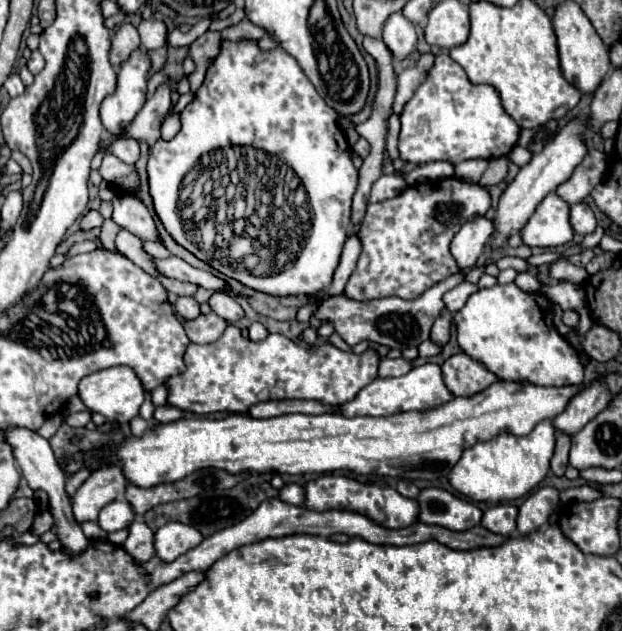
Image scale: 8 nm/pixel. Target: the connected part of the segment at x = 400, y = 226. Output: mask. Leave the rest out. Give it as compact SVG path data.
M459 178L409 186L395 198L369 204L357 230L361 256L345 286L345 294L353 300L387 296L403 300L419 298L427 288L459 272L459 266L449 252L449 244L467 220L483 216L489 206L491 198L483 186Z

